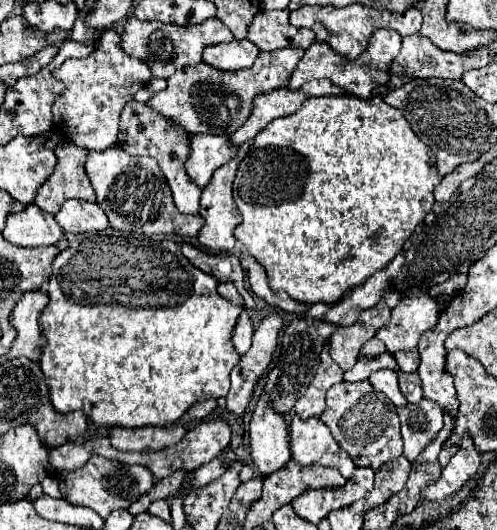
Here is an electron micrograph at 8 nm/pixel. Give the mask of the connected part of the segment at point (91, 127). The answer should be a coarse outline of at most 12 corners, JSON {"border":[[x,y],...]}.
{"border":[[114,29],[92,55],[54,69],[52,107],[78,147],[118,141],[118,117],[148,85]]}

